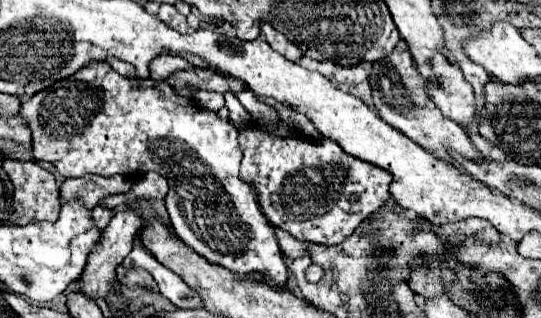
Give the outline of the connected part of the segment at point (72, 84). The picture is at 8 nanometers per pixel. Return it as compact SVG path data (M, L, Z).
M98 62L98 68L96 64L90 64L86 68L80 68L78 72L74 72L72 76L64 78L64 80L58 80L54 82L50 88L46 90L40 90L36 92L30 100L22 102L22 108L20 108L20 116L22 120L26 122L26 126L30 128L32 132L32 142L36 146L36 160L46 160L46 162L52 162L56 166L56 170L64 176L64 178L76 178L76 176L84 176L84 174L98 174L98 176L114 176L114 174L120 174L120 176L136 176L136 174L146 174L150 170L154 172L160 172L168 184L172 188L176 188L176 202L166 202L166 210L170 214L170 222L176 230L176 236L186 244L190 246L194 252L198 252L200 256L204 256L208 262L212 264L220 264L228 270L234 270L238 274L248 274L248 272L262 272L264 276L270 276L276 284L286 284L286 278L288 278L288 268L286 268L286 262L284 262L284 254L280 250L280 244L278 244L278 238L274 234L274 224L270 224L270 220L264 216L262 212L262 206L258 202L258 194L256 194L256 188L248 182L244 182L240 178L240 160L242 160L242 152L238 148L238 130L234 128L234 124L230 120L222 120L216 112L212 110L204 110L204 108L198 108L190 98L184 98L180 94L174 92L174 88L168 84L168 82L156 82L152 78L146 78L146 80L136 80L136 78L124 78L120 76L112 66L110 62Z

